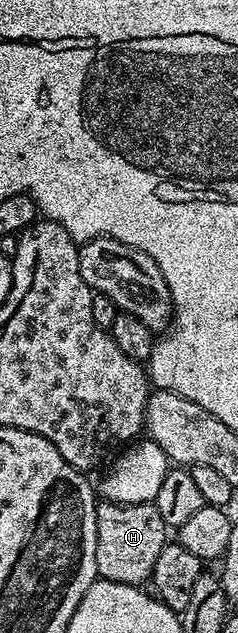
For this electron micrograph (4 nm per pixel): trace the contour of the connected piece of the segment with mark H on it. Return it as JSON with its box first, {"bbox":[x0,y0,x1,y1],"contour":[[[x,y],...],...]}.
{"bbox":[95,502,169,587],"contour":[[[100,502],[95,509],[97,521],[97,569],[98,578],[108,579],[121,585],[138,587],[146,584],[153,573],[153,565],[157,565],[157,556],[169,542],[169,529],[165,521],[161,521],[161,513],[157,513],[154,503],[109,503]]]}

